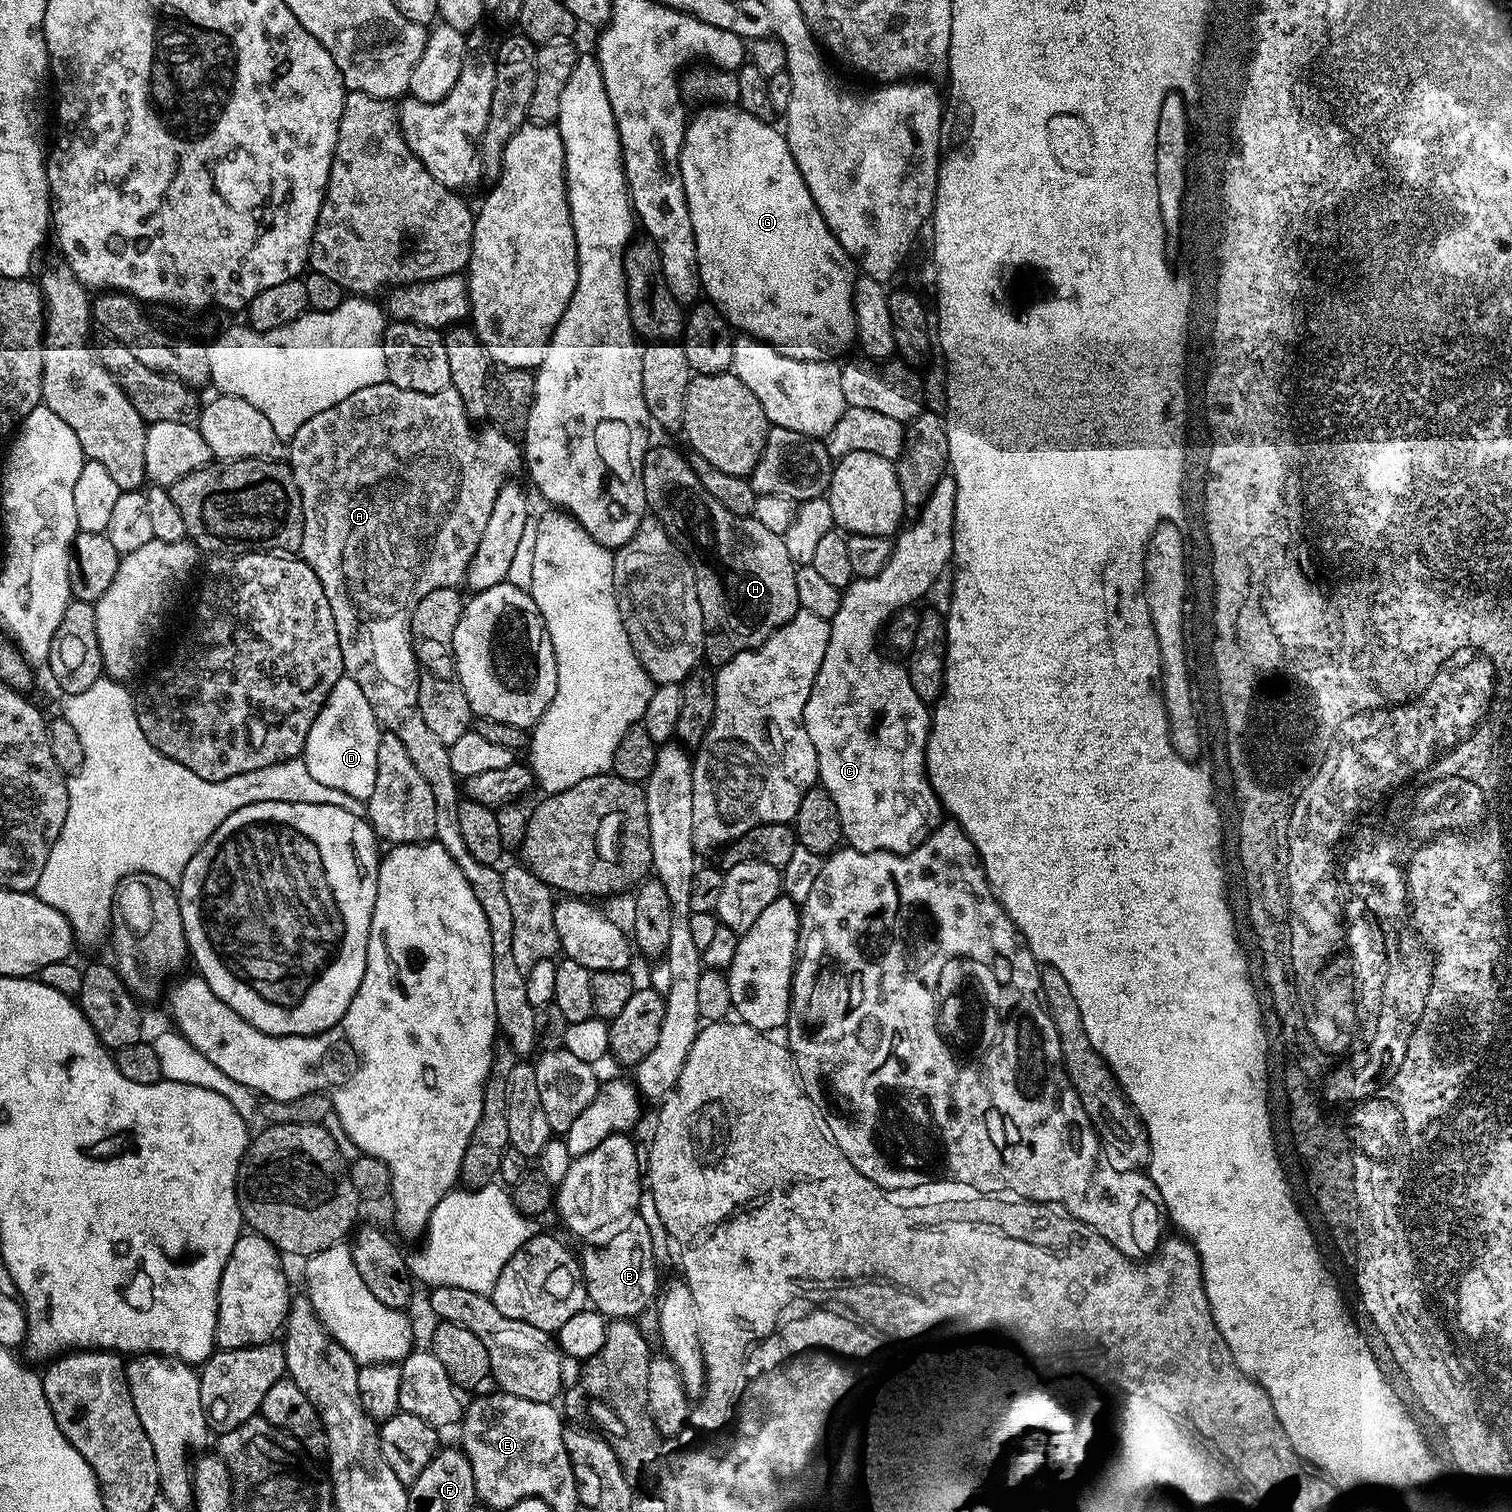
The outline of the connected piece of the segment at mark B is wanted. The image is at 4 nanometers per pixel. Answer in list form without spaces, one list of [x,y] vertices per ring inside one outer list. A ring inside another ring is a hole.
[[[639,1214],[627,1217],[612,1234],[601,1248],[592,1244],[580,1252],[586,1294],[589,1305],[609,1321],[632,1320],[647,1308],[648,1302],[652,1302],[657,1293],[658,1257],[652,1250],[650,1230],[646,1230],[646,1222],[642,1222]]]

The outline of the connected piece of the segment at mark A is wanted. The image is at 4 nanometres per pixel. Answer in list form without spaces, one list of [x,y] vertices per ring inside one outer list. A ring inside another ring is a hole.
[[[385,382],[366,386],[350,394],[350,398],[342,398],[338,406],[330,406],[330,410],[322,410],[322,414],[314,414],[310,422],[302,422],[302,426],[298,426],[292,439],[287,441],[286,463],[292,469],[292,477],[302,498],[304,529],[299,555],[311,566],[314,574],[318,574],[318,582],[322,582],[322,590],[326,590],[326,598],[330,602],[330,614],[334,614],[334,626],[338,630],[338,646],[342,650],[344,671],[354,682],[358,682],[358,686],[362,686],[362,694],[366,694],[366,702],[370,702],[377,720],[387,731],[393,732],[401,740],[402,746],[406,746],[406,751],[409,752],[414,766],[418,766],[422,778],[426,778],[426,783],[430,785],[430,794],[434,794],[435,843],[442,845],[446,854],[450,854],[454,862],[458,863],[459,869],[462,870],[467,882],[470,883],[470,888],[474,891],[474,898],[477,898],[482,906],[482,914],[486,914],[486,926],[490,926],[490,946],[494,966],[494,1010],[499,1031],[503,1039],[508,1041],[508,1045],[515,1050],[517,1057],[528,1058],[528,1055],[531,1057],[538,1048],[534,1028],[535,1009],[526,996],[528,977],[522,970],[518,970],[514,962],[514,917],[510,914],[510,905],[504,891],[503,873],[493,865],[478,862],[467,849],[466,842],[462,838],[462,830],[458,826],[458,806],[462,799],[462,788],[454,770],[451,769],[449,745],[444,744],[442,738],[438,738],[434,730],[430,730],[430,726],[426,726],[426,718],[422,718],[422,710],[418,706],[422,673],[416,665],[418,652],[412,638],[414,610],[418,602],[422,602],[422,598],[426,598],[426,594],[431,594],[433,590],[456,588],[465,583],[468,567],[478,550],[478,542],[482,538],[482,530],[486,530],[486,522],[490,522],[490,510],[494,510],[494,498],[498,498],[498,490],[509,479],[508,471],[516,467],[519,469],[522,464],[522,448],[513,437],[506,436],[491,426],[485,426],[481,432],[475,432],[472,427],[474,427],[473,421],[469,419],[463,408],[463,400],[458,390],[451,386],[446,390],[438,390],[434,394],[422,394],[420,391],[402,390],[398,386]]]

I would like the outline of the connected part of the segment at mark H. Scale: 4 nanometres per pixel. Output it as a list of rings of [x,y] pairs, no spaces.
[[[668,444],[649,447],[642,462],[642,486],[648,508],[663,508],[670,514],[667,530],[673,538],[692,536],[690,559],[696,569],[698,606],[702,606],[704,622],[704,660],[719,666],[730,662],[738,654],[758,647],[771,632],[777,632],[794,614],[801,611],[796,586],[797,565],[793,564],[786,550],[781,533],[766,530],[762,522],[747,516],[732,514],[708,494],[698,480],[698,475],[688,465],[687,457]]]

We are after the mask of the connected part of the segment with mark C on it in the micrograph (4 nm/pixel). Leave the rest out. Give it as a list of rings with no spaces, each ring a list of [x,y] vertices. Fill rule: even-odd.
[[[950,472],[945,473],[945,476],[942,477],[938,483],[935,484],[934,490],[931,492],[928,502],[924,504],[924,507],[919,509],[917,513],[917,520],[913,522],[909,528],[906,526],[901,527],[899,531],[895,533],[894,539],[891,541],[892,546],[892,556],[886,562],[886,566],[882,566],[882,570],[878,573],[877,576],[866,576],[863,578],[853,579],[852,583],[848,585],[847,588],[843,589],[840,605],[838,606],[838,610],[835,614],[830,618],[830,642],[826,646],[826,654],[822,658],[822,666],[818,666],[818,674],[814,678],[814,686],[810,690],[810,698],[806,702],[806,710],[804,711],[804,725],[806,726],[806,734],[810,734],[810,742],[814,742],[814,750],[818,754],[818,766],[820,767],[820,779],[819,783],[828,791],[830,794],[830,798],[834,798],[834,806],[838,806],[838,818],[842,822],[842,830],[844,831],[844,840],[846,841],[847,847],[857,848],[860,852],[899,852],[901,854],[906,852],[911,852],[914,847],[914,836],[919,837],[921,835],[920,827],[924,824],[924,816],[928,816],[931,814],[935,808],[938,808],[938,801],[936,799],[936,794],[932,790],[932,785],[928,783],[928,774],[924,766],[924,747],[926,746],[926,742],[928,741],[928,730],[930,727],[930,708],[929,705],[925,702],[924,699],[919,696],[919,694],[914,690],[914,686],[910,682],[910,678],[908,677],[908,669],[905,667],[903,663],[900,664],[896,660],[884,660],[884,656],[882,653],[876,649],[876,640],[878,644],[878,637],[881,635],[882,629],[888,623],[888,617],[895,614],[895,612],[900,608],[907,608],[909,606],[915,605],[917,602],[916,599],[923,597],[926,592],[930,590],[931,583],[934,582],[936,578],[940,576],[940,573],[945,571],[949,567],[951,558],[952,558],[952,550],[954,548],[954,530],[956,529],[956,496],[957,496],[957,482],[956,479],[952,476]]]

